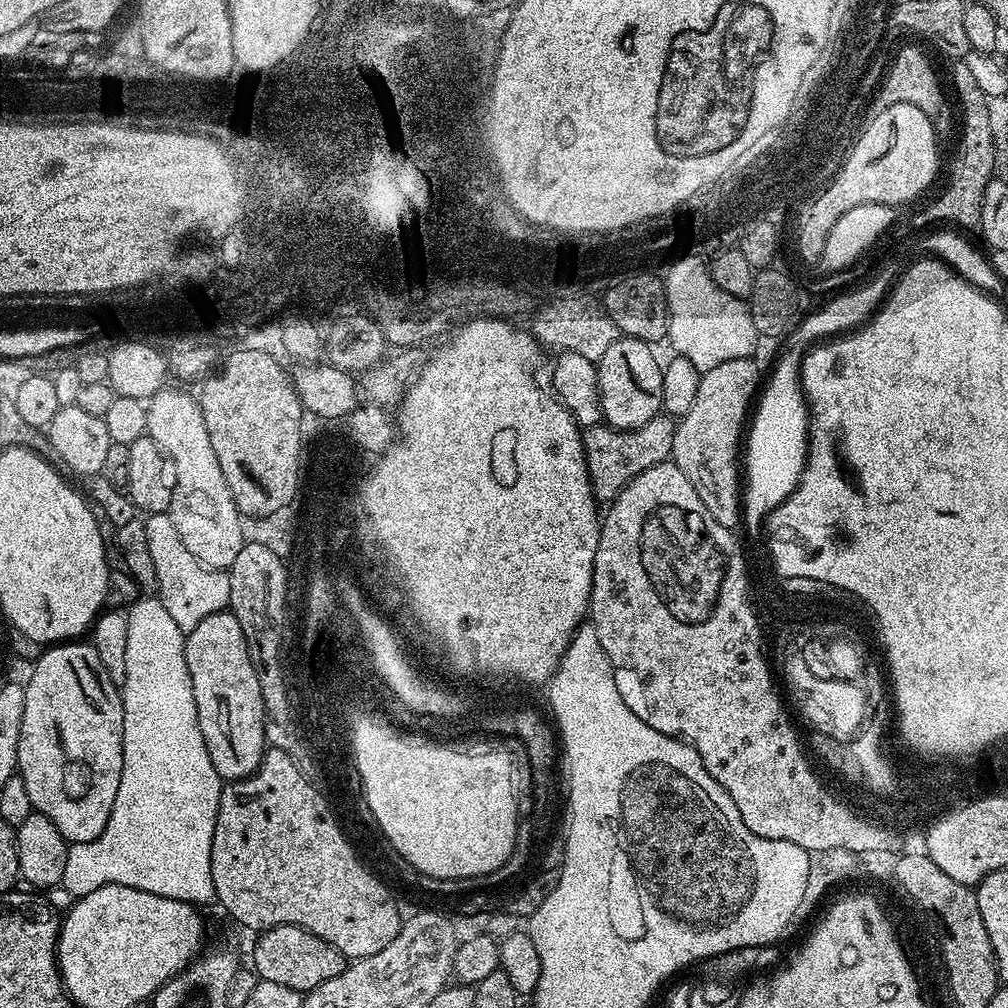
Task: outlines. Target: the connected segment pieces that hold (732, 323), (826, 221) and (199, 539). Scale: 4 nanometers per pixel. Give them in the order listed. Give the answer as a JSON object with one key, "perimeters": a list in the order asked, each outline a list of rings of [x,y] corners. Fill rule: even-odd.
{"perimeters":[[[[684,254],[681,256],[681,260],[676,260],[672,265],[669,266],[668,276],[665,275],[663,277],[664,293],[668,299],[668,334],[666,340],[667,343],[672,343],[673,349],[671,351],[677,356],[685,356],[686,358],[690,358],[690,362],[694,362],[694,366],[699,368],[701,373],[708,372],[714,366],[722,366],[722,362],[730,362],[734,358],[751,357],[755,350],[757,331],[756,327],[754,326],[754,318],[751,316],[751,314],[748,313],[747,303],[745,303],[741,297],[726,294],[726,290],[722,290],[718,285],[716,285],[716,283],[713,282],[712,277],[706,274],[706,266],[704,265],[704,262],[698,261],[689,254]]],[[[914,103],[884,107],[880,114],[869,119],[849,151],[840,170],[840,179],[825,193],[823,200],[804,213],[801,232],[804,254],[800,260],[805,265],[815,265],[820,259],[831,228],[846,208],[851,210],[854,204],[864,200],[902,200],[928,183],[929,176],[932,176],[932,140],[935,138],[932,119],[929,113],[918,110]]],[[[160,389],[147,401],[147,435],[169,460],[173,484],[168,517],[186,550],[208,568],[227,571],[246,536],[242,515],[216,460],[199,401],[186,392]]]]}

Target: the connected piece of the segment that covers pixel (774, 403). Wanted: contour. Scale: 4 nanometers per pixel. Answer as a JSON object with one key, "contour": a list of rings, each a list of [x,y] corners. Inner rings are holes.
{"contour":[[[872,284],[863,292],[856,292],[856,295],[846,296],[841,300],[825,299],[825,304],[817,312],[816,309],[809,311],[802,323],[787,337],[787,347],[779,353],[770,372],[772,377],[769,380],[767,377],[759,393],[758,403],[746,432],[742,522],[750,535],[756,536],[759,532],[761,535],[769,513],[793,492],[804,470],[808,446],[808,406],[800,382],[800,365],[804,362],[806,349],[825,338],[839,337],[863,325],[884,299],[880,284]]]}

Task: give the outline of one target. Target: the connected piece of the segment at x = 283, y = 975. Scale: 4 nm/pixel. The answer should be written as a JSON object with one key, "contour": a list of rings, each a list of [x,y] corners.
{"contour":[[[283,924],[266,929],[255,939],[250,964],[257,977],[266,982],[278,982],[278,986],[290,986],[290,990],[301,994],[314,991],[322,982],[330,982],[330,978],[338,978],[346,967],[346,958],[338,949],[305,928]]]}

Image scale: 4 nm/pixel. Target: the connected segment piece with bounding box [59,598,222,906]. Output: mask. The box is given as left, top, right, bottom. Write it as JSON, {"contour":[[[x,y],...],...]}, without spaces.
{"contour":[[[140,598],[127,609],[128,621],[130,622],[130,631],[126,633],[126,678],[122,685],[122,695],[124,698],[124,761],[122,762],[122,782],[118,782],[118,798],[114,798],[114,810],[110,810],[110,822],[106,822],[106,830],[102,830],[102,834],[98,834],[98,838],[94,842],[82,842],[81,844],[73,844],[66,854],[66,871],[62,874],[62,882],[59,887],[66,890],[72,895],[72,898],[79,898],[90,894],[90,890],[98,890],[98,886],[106,886],[107,884],[117,884],[118,886],[134,886],[134,890],[146,890],[146,894],[162,894],[162,898],[174,898],[181,900],[187,904],[197,906],[205,906],[204,904],[213,903],[216,900],[216,891],[214,890],[214,882],[212,881],[212,871],[210,870],[210,858],[212,857],[212,843],[214,842],[214,826],[218,818],[218,810],[220,809],[220,790],[222,781],[218,770],[214,770],[214,762],[210,762],[210,754],[206,754],[206,742],[202,738],[202,730],[198,726],[198,718],[196,717],[196,707],[194,706],[194,690],[190,682],[190,674],[186,666],[186,654],[184,653],[184,637],[186,633],[178,626],[178,622],[174,622],[174,618],[170,618],[170,614],[166,614],[166,606],[162,606],[159,599],[145,600]]]}

